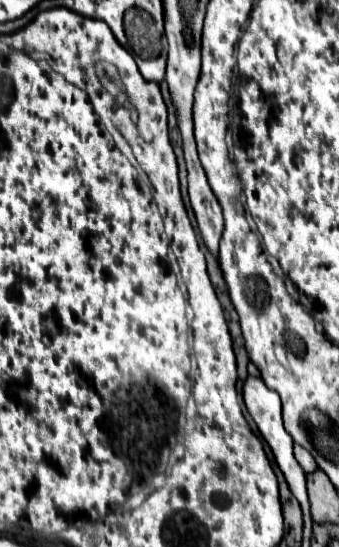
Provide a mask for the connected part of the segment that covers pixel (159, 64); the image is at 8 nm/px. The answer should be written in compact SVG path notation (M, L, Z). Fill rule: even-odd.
M162 53L156 59L140 59L140 57L136 57L136 63L138 63L138 69L140 69L144 79L148 79L148 81L162 81L164 79L166 53Z

